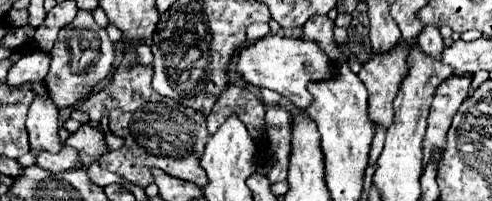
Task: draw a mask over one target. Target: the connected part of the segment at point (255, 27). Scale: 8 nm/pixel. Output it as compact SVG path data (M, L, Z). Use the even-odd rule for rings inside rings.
M262 22L250 24L248 30L246 30L246 40L248 40L248 42L258 42L260 38L264 38L264 36L268 36L268 34L270 34L268 24L262 24Z

